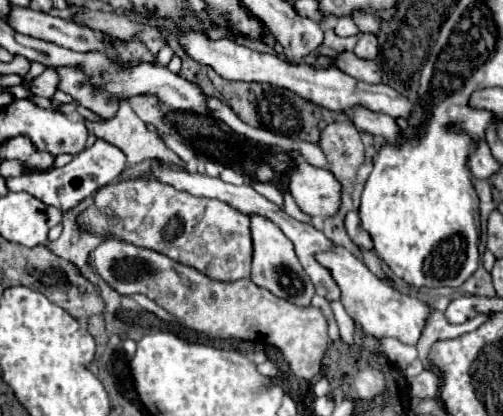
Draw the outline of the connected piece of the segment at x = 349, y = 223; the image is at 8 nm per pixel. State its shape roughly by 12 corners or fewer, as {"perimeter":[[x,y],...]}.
{"perimeter":[[357,210],[345,214],[349,238],[373,250],[371,236],[363,230]]}

